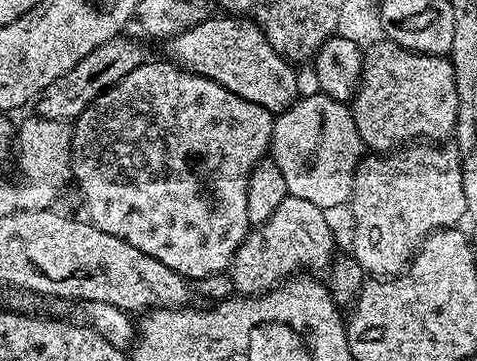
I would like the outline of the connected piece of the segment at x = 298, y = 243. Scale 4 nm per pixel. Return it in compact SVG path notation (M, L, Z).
M288 195L281 199L273 215L267 221L256 224L235 252L229 266L231 282L239 295L258 295L274 288L304 265L304 270L326 270L337 253L335 233L327 222L328 214L309 199L297 199Z

